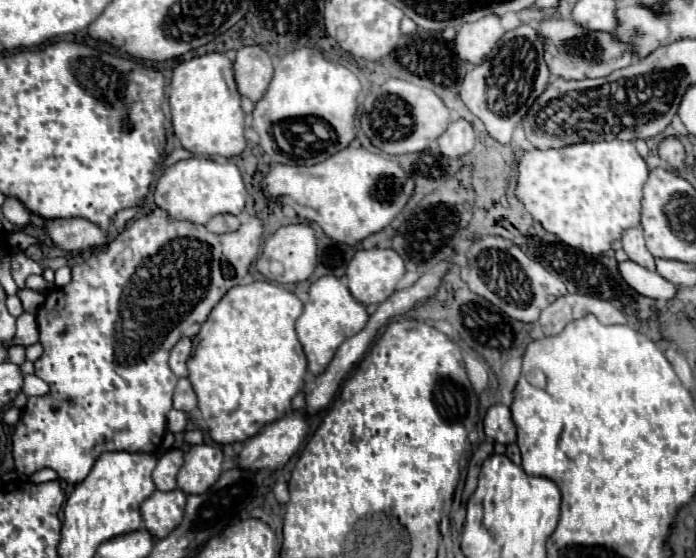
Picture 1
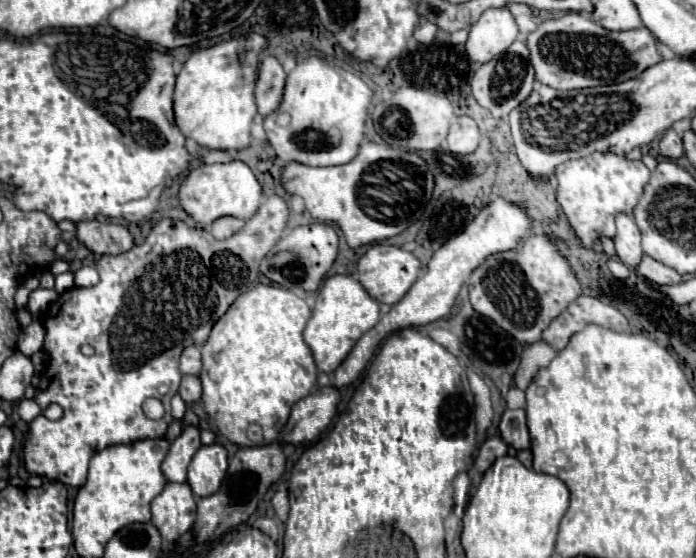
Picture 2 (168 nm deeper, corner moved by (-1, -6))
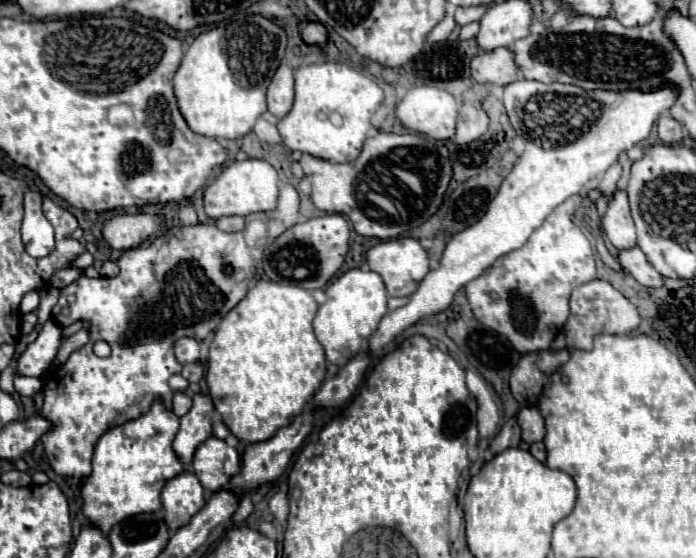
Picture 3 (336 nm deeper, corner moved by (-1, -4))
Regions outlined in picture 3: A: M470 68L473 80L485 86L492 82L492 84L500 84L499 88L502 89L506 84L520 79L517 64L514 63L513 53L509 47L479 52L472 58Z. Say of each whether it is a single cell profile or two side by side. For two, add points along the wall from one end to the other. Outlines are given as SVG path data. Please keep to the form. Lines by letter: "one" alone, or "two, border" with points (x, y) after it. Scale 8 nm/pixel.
A: one

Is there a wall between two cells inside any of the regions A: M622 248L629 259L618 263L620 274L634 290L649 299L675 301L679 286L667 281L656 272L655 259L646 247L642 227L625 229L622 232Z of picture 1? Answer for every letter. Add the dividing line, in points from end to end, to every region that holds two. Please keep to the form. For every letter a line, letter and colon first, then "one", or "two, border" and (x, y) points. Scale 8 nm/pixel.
A: two, border (628, 259), (642, 265), (655, 271)

